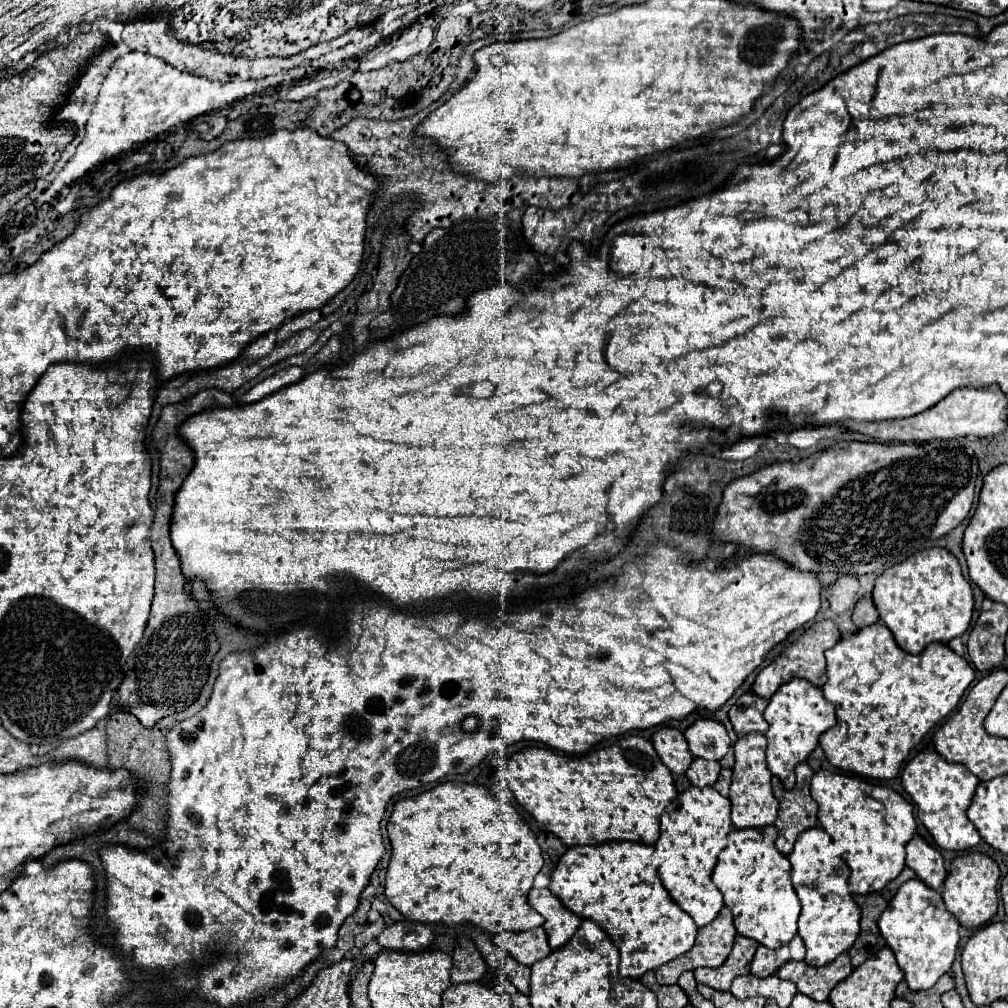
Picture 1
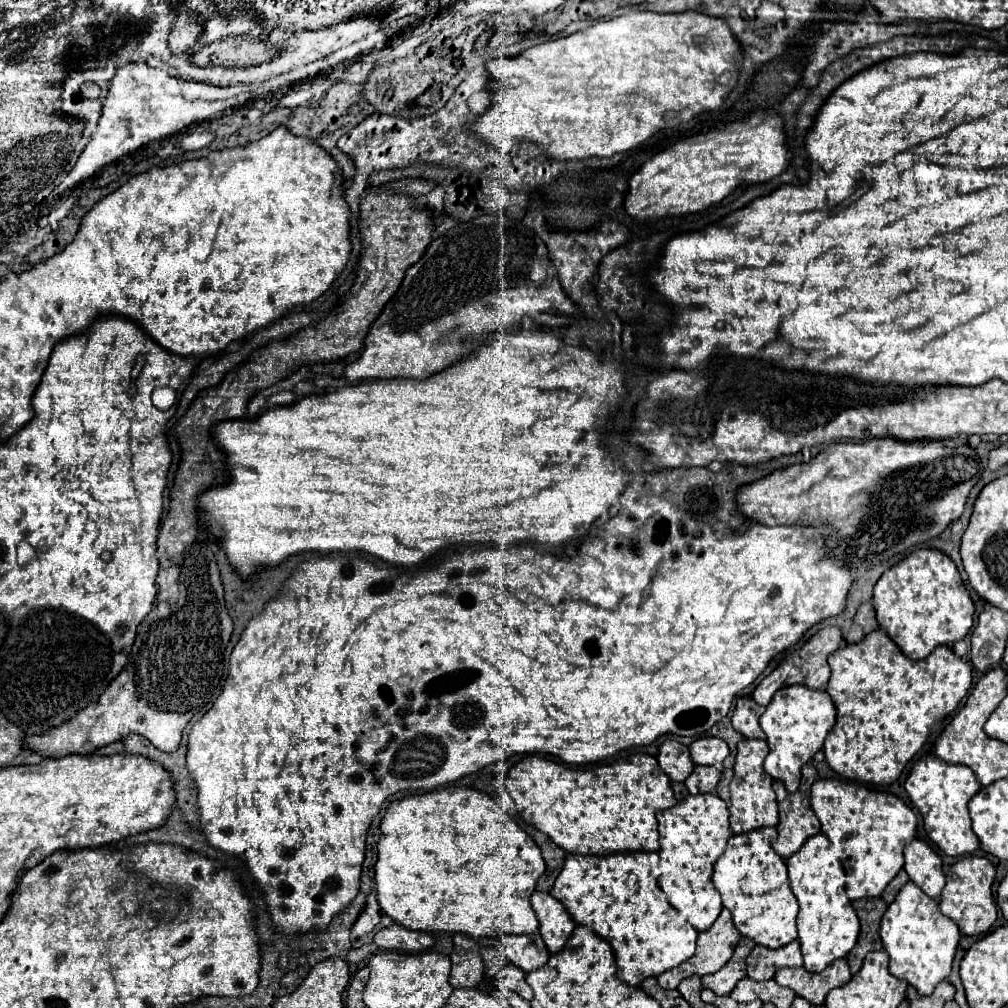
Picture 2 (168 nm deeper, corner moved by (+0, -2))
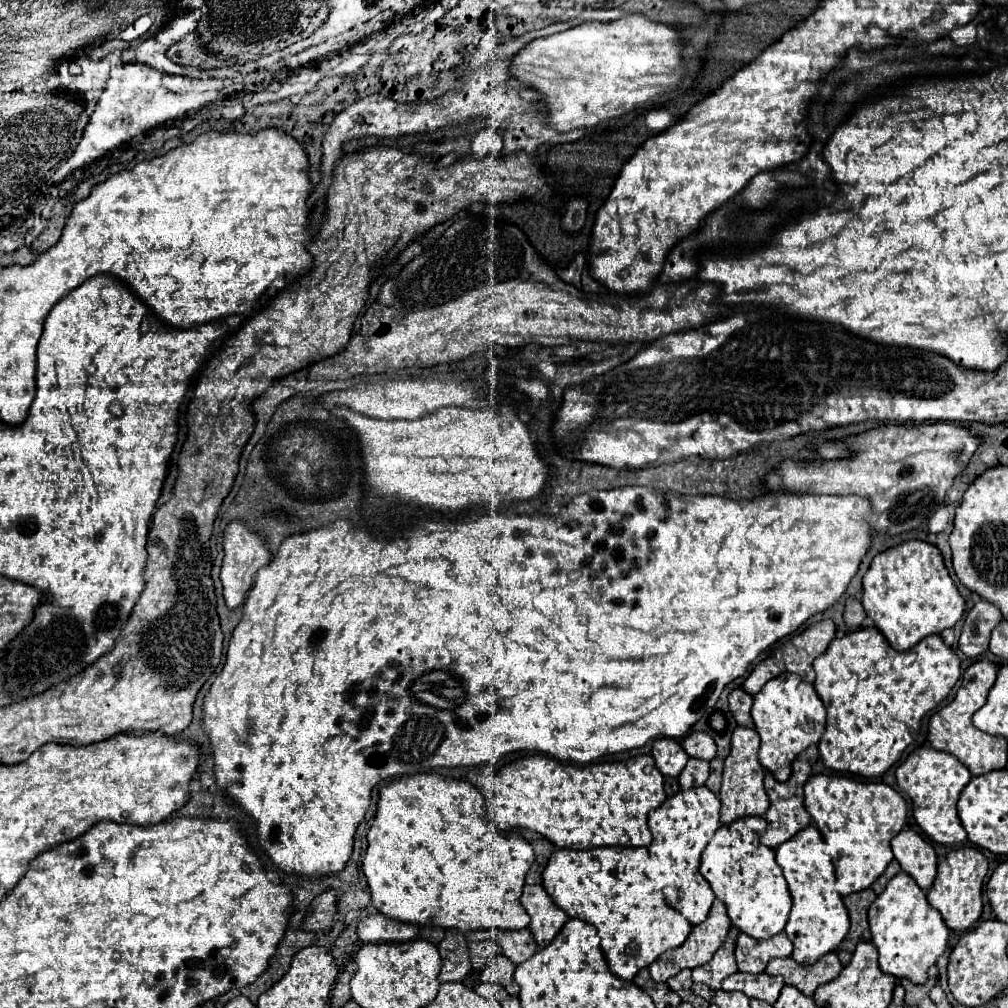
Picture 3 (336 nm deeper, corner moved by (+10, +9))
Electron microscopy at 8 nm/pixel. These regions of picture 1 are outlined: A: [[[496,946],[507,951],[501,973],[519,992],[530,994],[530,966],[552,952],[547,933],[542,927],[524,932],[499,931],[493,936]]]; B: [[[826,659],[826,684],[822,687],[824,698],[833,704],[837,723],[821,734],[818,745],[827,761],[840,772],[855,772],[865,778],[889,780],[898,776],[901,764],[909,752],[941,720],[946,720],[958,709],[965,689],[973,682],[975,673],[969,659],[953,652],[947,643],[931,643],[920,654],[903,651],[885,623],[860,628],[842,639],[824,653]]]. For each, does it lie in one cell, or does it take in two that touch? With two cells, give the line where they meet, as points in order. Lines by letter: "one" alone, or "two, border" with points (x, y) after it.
A: two, border (508, 955), (516, 961), (529, 966)
B: one

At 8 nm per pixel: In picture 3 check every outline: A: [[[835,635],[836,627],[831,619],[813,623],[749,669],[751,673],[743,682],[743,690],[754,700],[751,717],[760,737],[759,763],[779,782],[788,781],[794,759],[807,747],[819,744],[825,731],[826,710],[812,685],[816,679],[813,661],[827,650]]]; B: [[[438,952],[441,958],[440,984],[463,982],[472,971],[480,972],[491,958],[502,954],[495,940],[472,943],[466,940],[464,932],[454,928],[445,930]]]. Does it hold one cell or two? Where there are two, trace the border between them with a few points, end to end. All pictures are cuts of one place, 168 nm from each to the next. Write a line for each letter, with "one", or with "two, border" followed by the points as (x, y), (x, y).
A: two, border (812, 683), (806, 682), (794, 672), (785, 671), (771, 678), (753, 696)
B: two, border (468, 941), (469, 960), (473, 970)

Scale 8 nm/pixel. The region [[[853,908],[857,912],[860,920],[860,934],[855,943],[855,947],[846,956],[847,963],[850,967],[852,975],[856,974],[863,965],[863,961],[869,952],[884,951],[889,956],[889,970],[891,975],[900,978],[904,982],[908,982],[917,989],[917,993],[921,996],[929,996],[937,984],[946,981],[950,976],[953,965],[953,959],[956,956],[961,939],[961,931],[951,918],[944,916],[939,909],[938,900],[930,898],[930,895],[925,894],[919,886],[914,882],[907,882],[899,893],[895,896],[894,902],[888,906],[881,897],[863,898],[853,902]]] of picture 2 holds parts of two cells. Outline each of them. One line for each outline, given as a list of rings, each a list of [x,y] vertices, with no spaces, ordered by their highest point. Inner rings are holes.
[[[911,881],[899,890],[880,923],[880,938],[890,959],[891,975],[908,982],[921,996],[931,995],[939,982],[948,979],[961,937],[955,921],[942,914],[938,900]]]
[[[881,897],[863,898],[853,902],[853,908],[860,920],[860,934],[855,947],[846,956],[852,975],[861,968],[869,952],[883,949],[880,923],[887,907]]]

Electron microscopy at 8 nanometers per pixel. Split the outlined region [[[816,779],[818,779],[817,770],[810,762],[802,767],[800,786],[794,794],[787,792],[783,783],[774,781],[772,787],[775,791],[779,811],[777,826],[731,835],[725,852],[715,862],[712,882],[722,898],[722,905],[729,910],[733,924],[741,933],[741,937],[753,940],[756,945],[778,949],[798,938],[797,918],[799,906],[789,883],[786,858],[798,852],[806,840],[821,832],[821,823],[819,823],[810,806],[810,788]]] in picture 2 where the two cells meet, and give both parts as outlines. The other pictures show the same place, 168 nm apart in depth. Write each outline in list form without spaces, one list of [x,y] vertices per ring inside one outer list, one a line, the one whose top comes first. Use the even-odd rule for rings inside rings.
[[[810,762],[802,767],[800,786],[794,794],[787,792],[783,783],[773,782],[772,787],[778,802],[779,823],[776,826],[778,838],[772,843],[772,848],[783,859],[791,857],[795,852],[799,851],[806,840],[821,832],[821,823],[819,823],[810,806],[810,788],[816,779],[818,779],[817,770]]]
[[[764,827],[731,835],[725,852],[715,862],[712,875],[712,882],[722,898],[722,905],[729,910],[733,924],[741,933],[741,937],[747,937],[756,945],[769,949],[782,948],[798,938],[798,901],[789,883],[786,859],[781,858],[772,848],[776,838],[778,838],[776,827]]]

